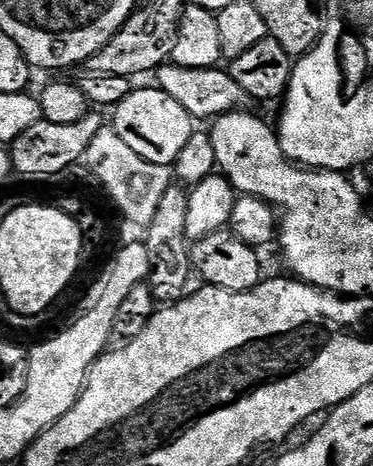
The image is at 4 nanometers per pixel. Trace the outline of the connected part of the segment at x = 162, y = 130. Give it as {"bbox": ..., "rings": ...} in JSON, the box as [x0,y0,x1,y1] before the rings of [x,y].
{"bbox":[112,86,196,165],"rings":[[[157,86],[135,87],[128,94],[128,98],[124,98],[124,102],[120,102],[117,108],[113,109],[112,116],[112,126],[116,134],[120,134],[124,143],[131,150],[136,150],[140,158],[153,164],[173,165],[180,150],[188,146],[188,138],[192,138],[196,130],[196,121],[188,114],[188,110],[184,110],[184,106],[176,102],[176,98],[164,94]]]}

